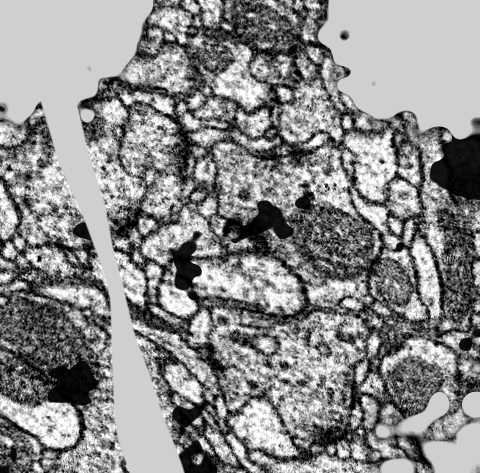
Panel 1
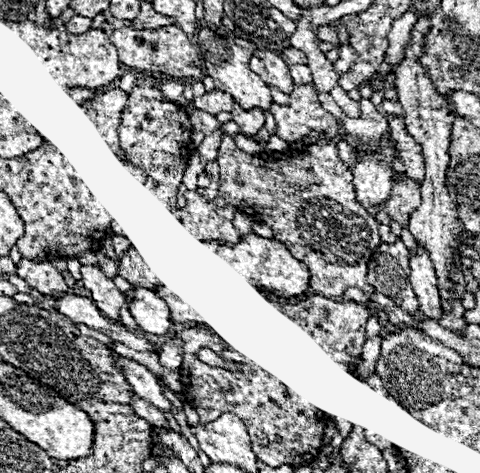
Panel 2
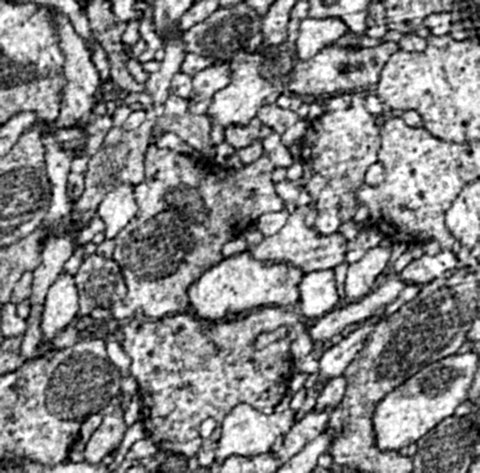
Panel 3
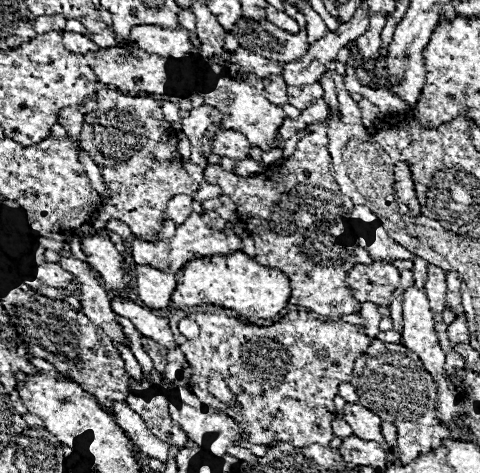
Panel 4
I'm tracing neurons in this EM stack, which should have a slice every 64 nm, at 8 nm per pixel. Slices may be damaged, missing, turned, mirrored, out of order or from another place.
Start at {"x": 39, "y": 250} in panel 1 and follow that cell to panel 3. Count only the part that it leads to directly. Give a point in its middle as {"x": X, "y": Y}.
{"x": 420, "y": 271}

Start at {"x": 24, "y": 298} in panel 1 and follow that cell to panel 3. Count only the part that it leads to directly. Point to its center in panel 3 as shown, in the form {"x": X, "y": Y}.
{"x": 421, "y": 331}

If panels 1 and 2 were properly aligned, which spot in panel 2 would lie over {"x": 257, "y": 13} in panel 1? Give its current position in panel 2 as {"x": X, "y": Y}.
{"x": 250, "y": 9}

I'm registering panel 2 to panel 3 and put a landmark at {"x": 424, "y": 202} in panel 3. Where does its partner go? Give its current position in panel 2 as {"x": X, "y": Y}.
{"x": 44, "y": 214}

